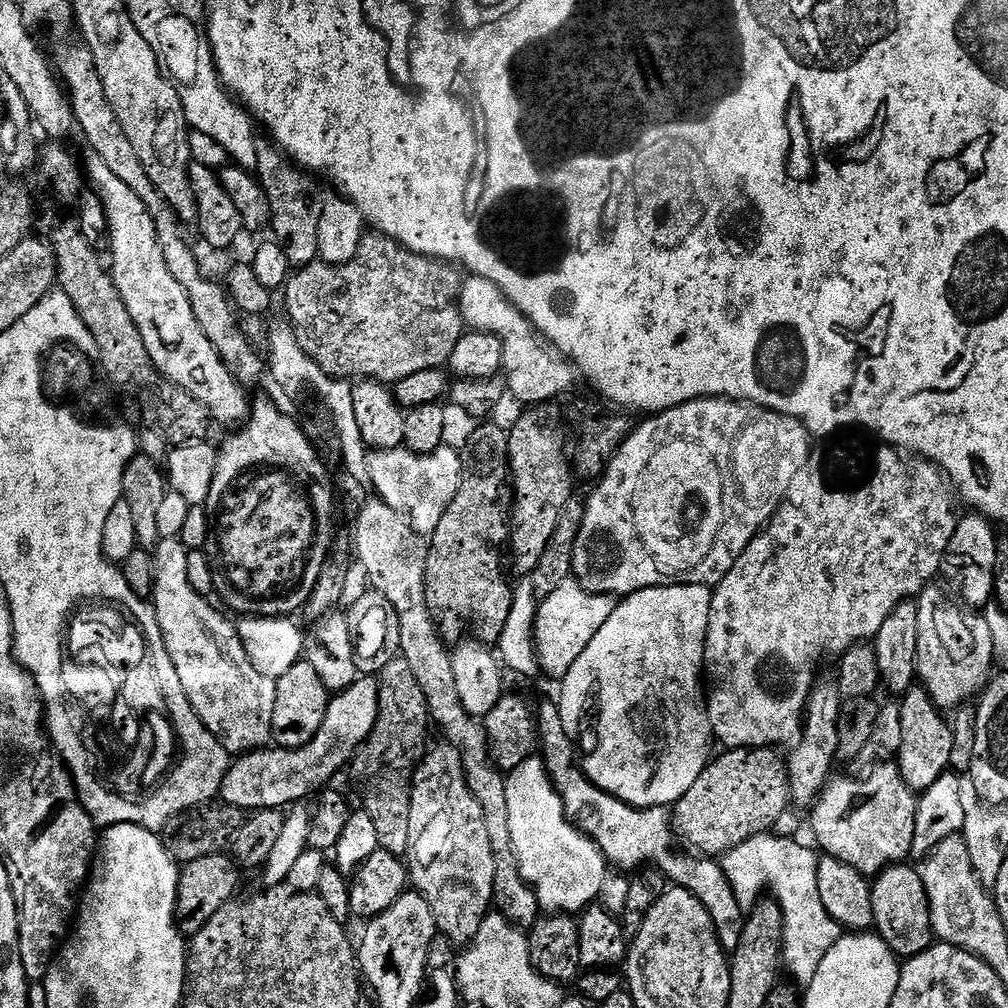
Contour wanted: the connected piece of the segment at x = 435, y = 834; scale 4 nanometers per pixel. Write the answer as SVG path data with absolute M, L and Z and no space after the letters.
M440 742L437 748L429 747L424 759L416 765L410 794L410 842L406 863L411 887L426 898L436 919L437 933L456 946L471 944L478 934L478 926L482 926L494 904L496 863L490 830L486 828L486 814L466 782L464 758L455 744Z

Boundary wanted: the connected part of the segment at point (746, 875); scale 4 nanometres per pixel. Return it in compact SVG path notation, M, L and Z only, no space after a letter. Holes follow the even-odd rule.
M763 834L744 840L722 857L722 867L738 902L745 910L756 907L769 888L784 915L784 947L782 964L797 985L806 986L818 974L822 958L838 942L842 929L822 904L818 892L818 856L804 844L784 836ZM764 892L764 893L763 893ZM796 980L797 981L796 981ZM800 983L800 984L799 984Z

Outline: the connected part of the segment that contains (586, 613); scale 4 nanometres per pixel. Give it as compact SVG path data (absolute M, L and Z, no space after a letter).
M569 578L555 585L549 591L552 593L545 600L543 597L539 601L536 610L535 647L539 660L539 671L543 675L564 677L570 670L570 666L574 666L574 662L578 658L582 658L582 650L586 650L586 646L590 646L590 642L594 642L594 634L598 634L598 630L602 630L602 626L606 626L606 618L610 618L610 614L614 614L618 603L617 597L595 591L583 583L581 583L582 585L575 584L574 581L575 579Z

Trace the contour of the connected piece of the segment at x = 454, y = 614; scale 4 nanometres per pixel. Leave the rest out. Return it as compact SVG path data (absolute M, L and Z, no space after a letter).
M480 422L476 429L468 436L468 441L462 447L462 459L464 461L464 473L462 474L462 482L458 486L458 494L454 494L454 502L450 502L450 506L446 510L446 514L442 514L442 522L438 522L438 526L430 533L430 543L428 545L428 561L426 562L426 570L424 571L424 589L428 595L428 607L432 609L435 619L438 621L438 627L445 637L465 635L464 627L468 624L471 616L477 616L480 619L480 628L489 636L492 642L500 639L500 632L506 625L506 618L510 615L512 604L513 585L508 585L508 580L504 577L504 568L506 572L506 549L510 544L510 473L508 471L508 432L500 429L496 424L484 424L488 422Z

